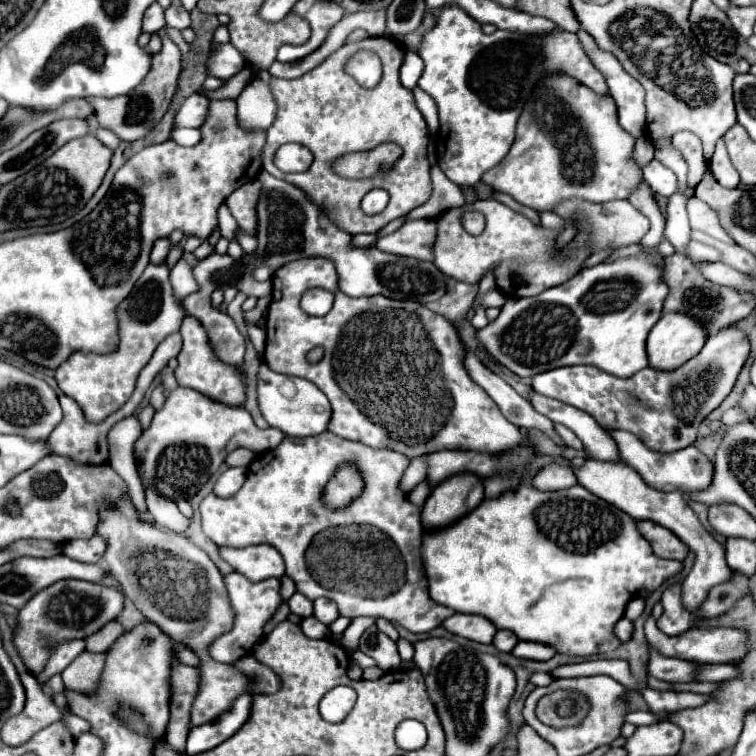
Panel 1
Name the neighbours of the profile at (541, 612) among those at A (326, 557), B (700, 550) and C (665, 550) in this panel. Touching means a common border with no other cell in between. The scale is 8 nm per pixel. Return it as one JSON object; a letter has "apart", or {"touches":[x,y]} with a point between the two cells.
{"A":{"touches":[427,580]},"B":{"touches":[606,501]},"C":{"touches":[651,546]}}

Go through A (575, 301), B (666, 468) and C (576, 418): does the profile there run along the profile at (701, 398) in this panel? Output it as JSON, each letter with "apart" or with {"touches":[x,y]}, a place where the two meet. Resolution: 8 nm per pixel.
{"A":{"touches":[594,366]},"B":{"touches":[646,444]},"C":{"touches":[571,405]}}

